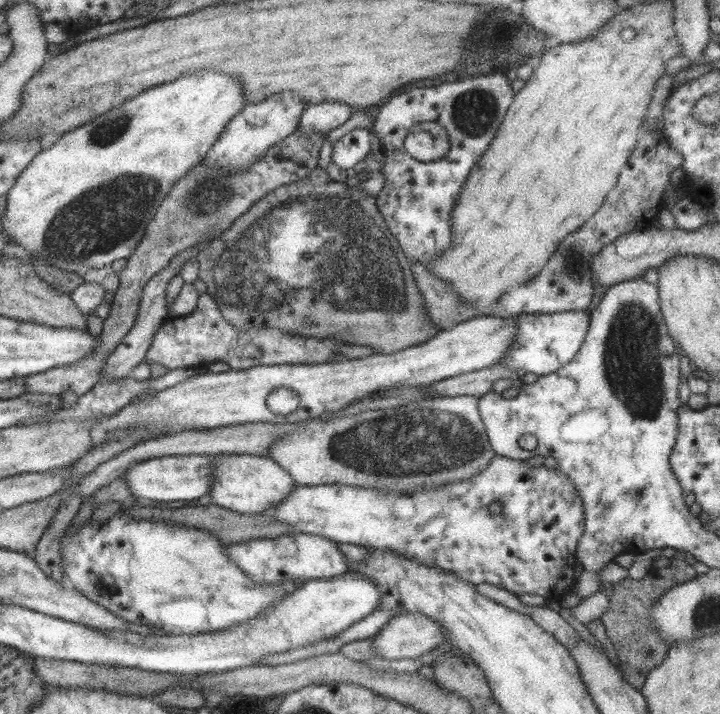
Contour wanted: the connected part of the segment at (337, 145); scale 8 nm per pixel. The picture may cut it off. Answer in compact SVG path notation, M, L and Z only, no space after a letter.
M355 128L341 136L331 146L331 161L340 170L354 167L369 153L369 131L366 128Z

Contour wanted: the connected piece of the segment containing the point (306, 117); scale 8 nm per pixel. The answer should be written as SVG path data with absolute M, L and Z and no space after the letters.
M322 102L308 104L303 108L297 128L301 133L315 132L325 135L343 124L355 111L351 105L343 102Z

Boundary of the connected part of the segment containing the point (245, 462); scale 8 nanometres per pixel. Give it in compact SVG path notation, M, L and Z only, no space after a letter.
M217 454L213 458L213 480L207 492L213 504L239 514L266 514L283 502L296 486L293 478L273 459L250 454Z

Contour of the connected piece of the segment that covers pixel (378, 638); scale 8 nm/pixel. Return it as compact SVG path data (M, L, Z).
M417 613L391 617L371 638L375 656L380 658L417 658L445 642L441 623Z

